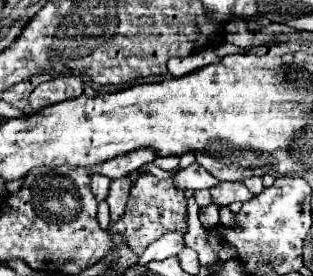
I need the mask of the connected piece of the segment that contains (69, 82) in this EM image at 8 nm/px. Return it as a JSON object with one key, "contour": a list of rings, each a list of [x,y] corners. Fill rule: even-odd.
{"contour":[[[59,76],[39,84],[29,96],[29,104],[33,112],[39,112],[51,104],[59,104],[61,100],[79,98],[83,94],[83,80],[79,76]]]}

